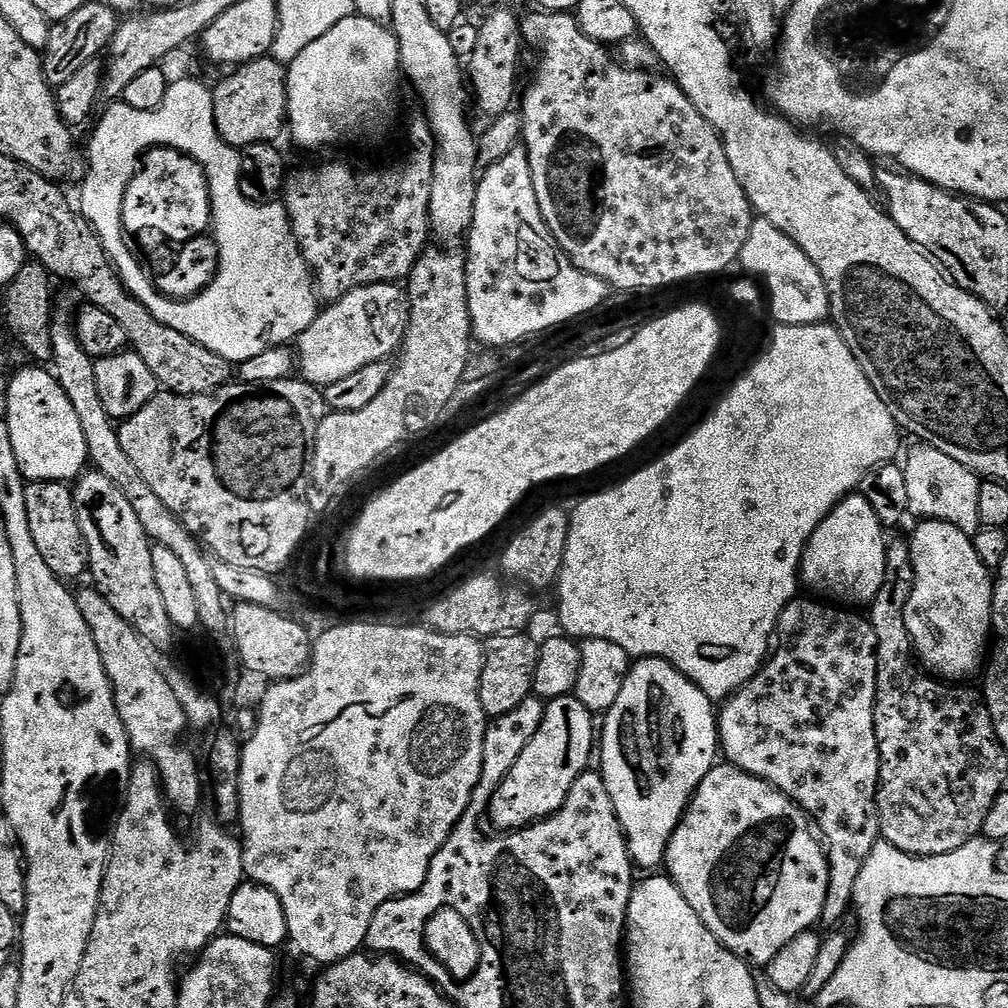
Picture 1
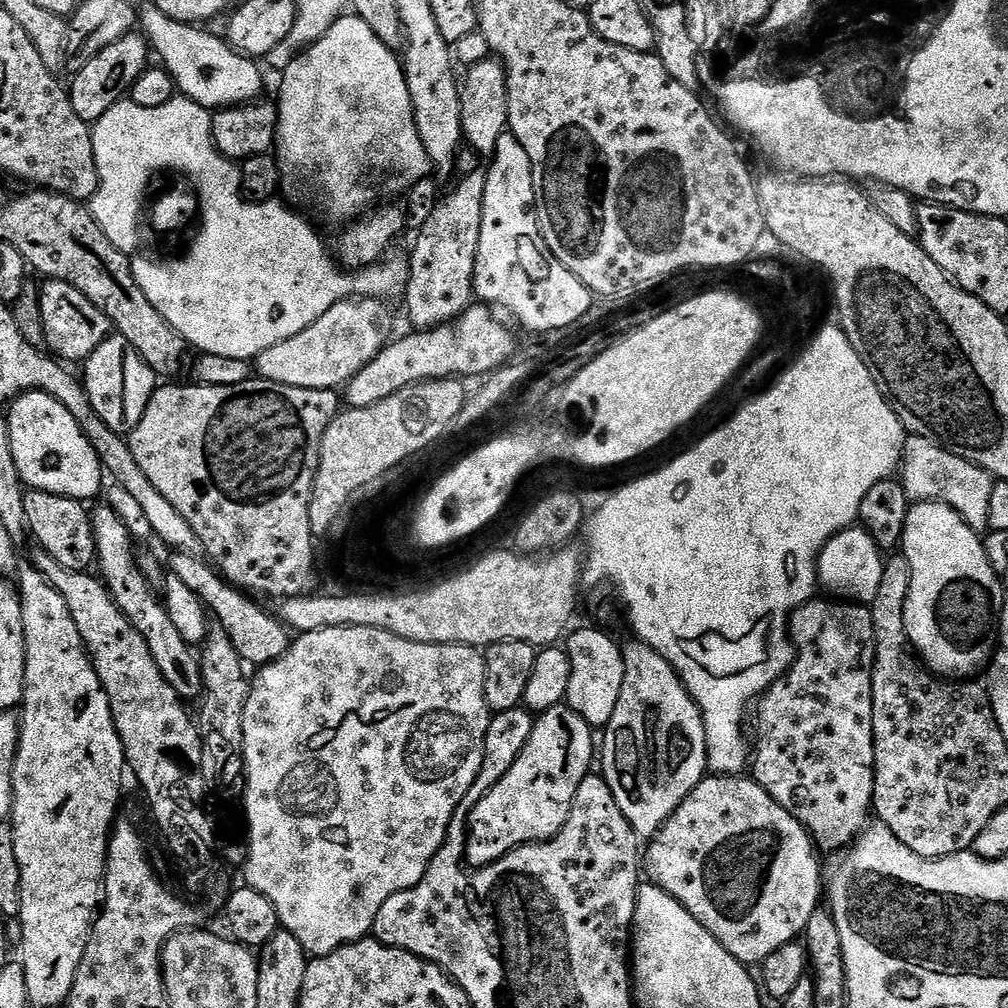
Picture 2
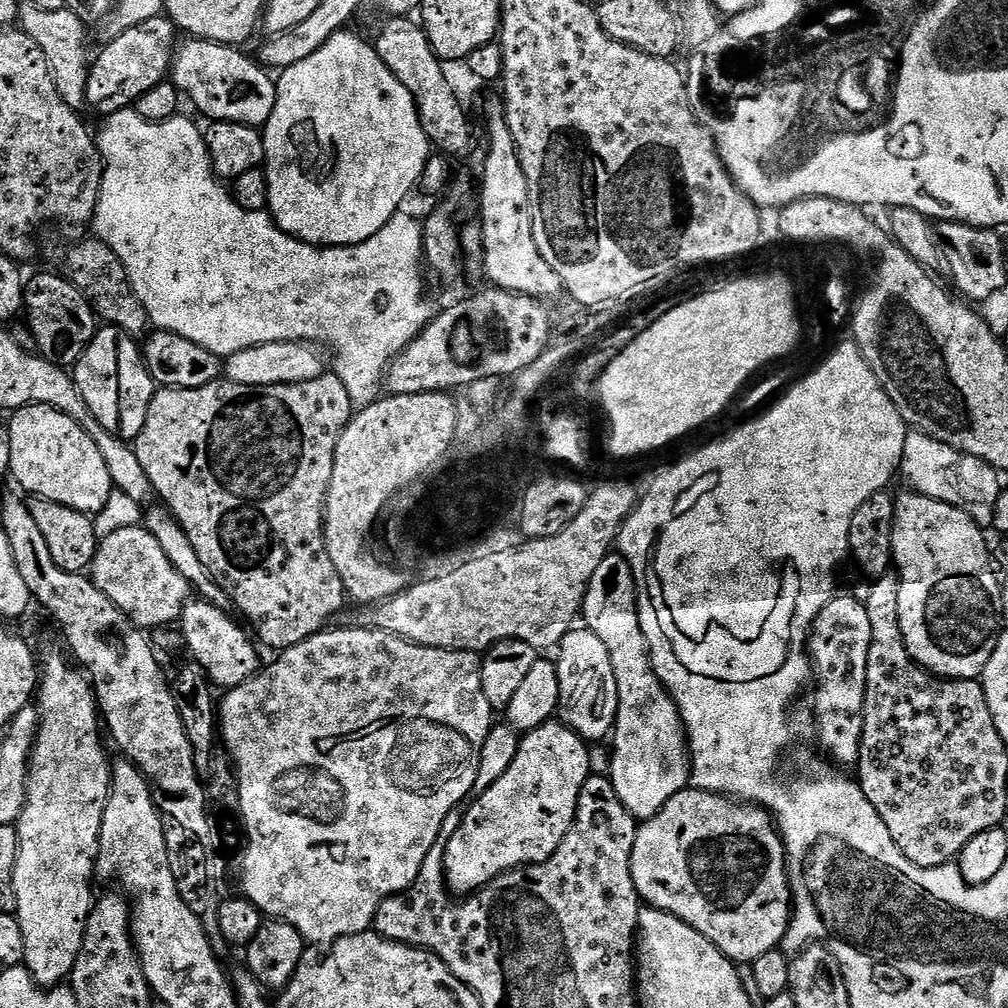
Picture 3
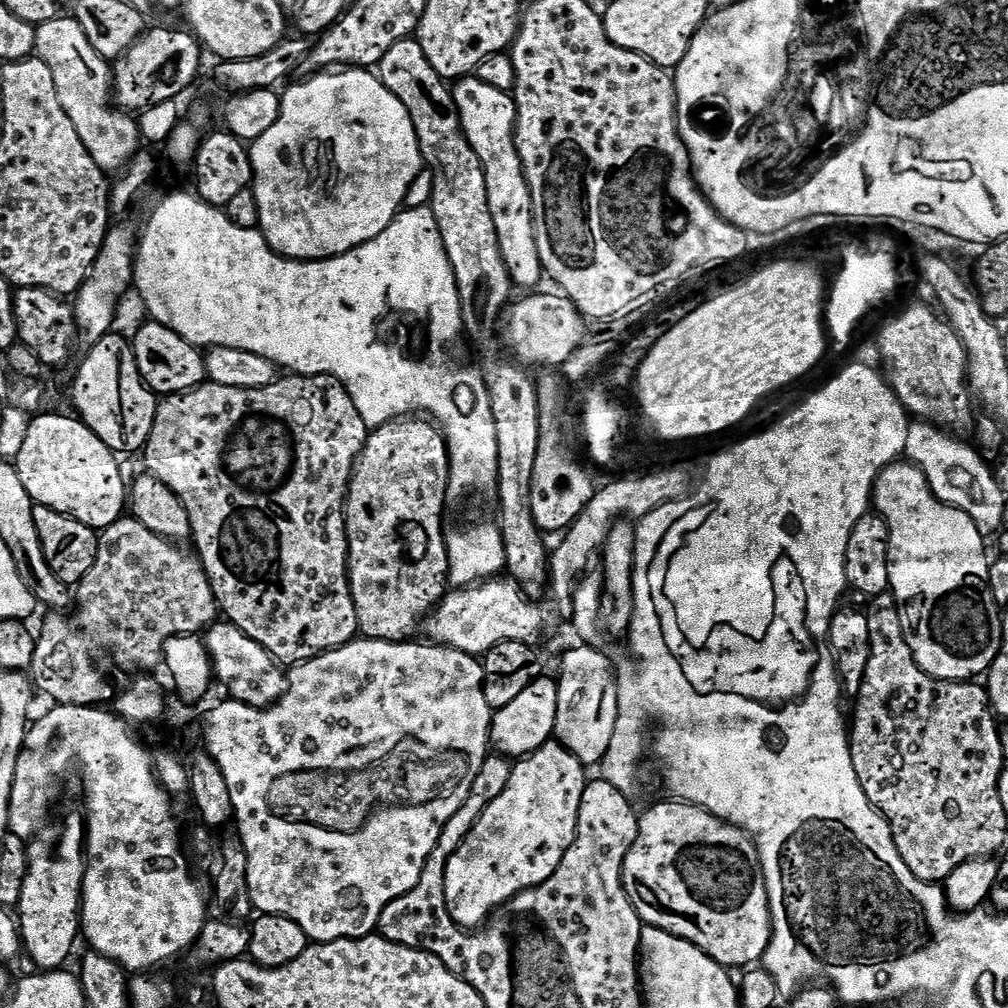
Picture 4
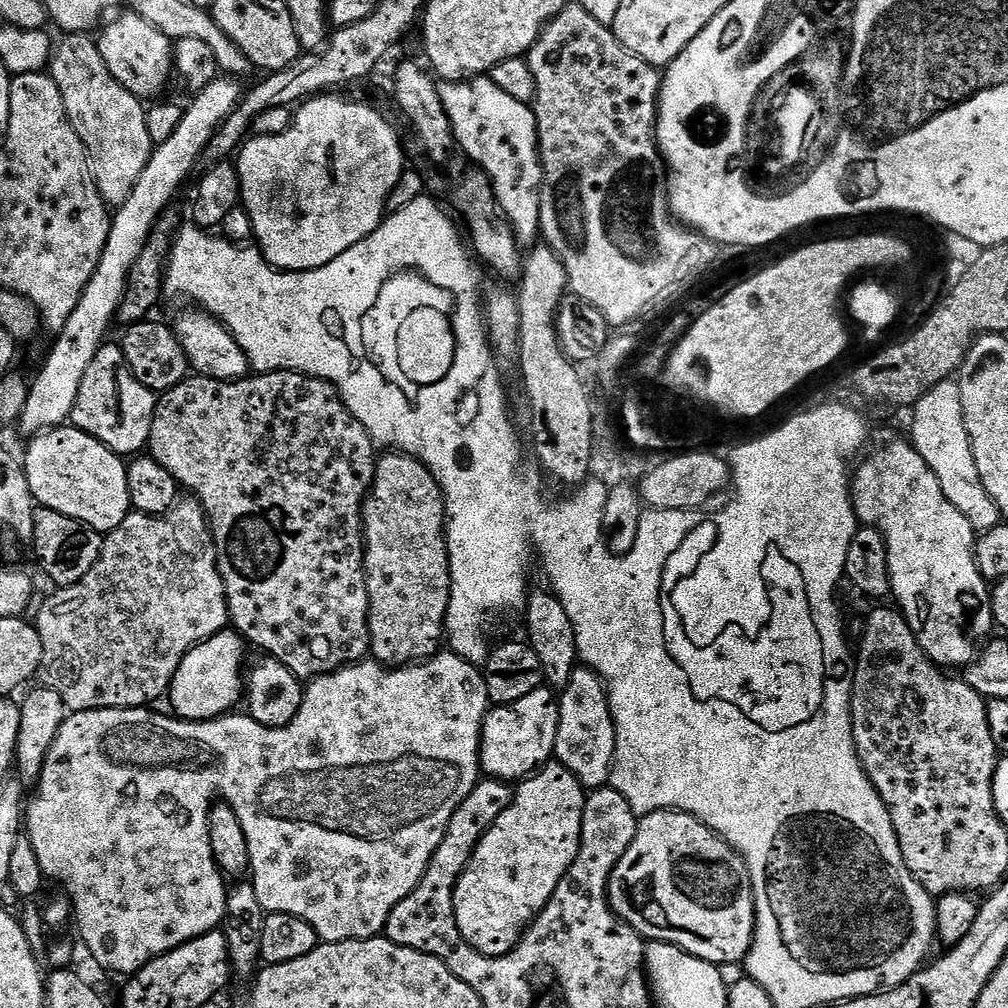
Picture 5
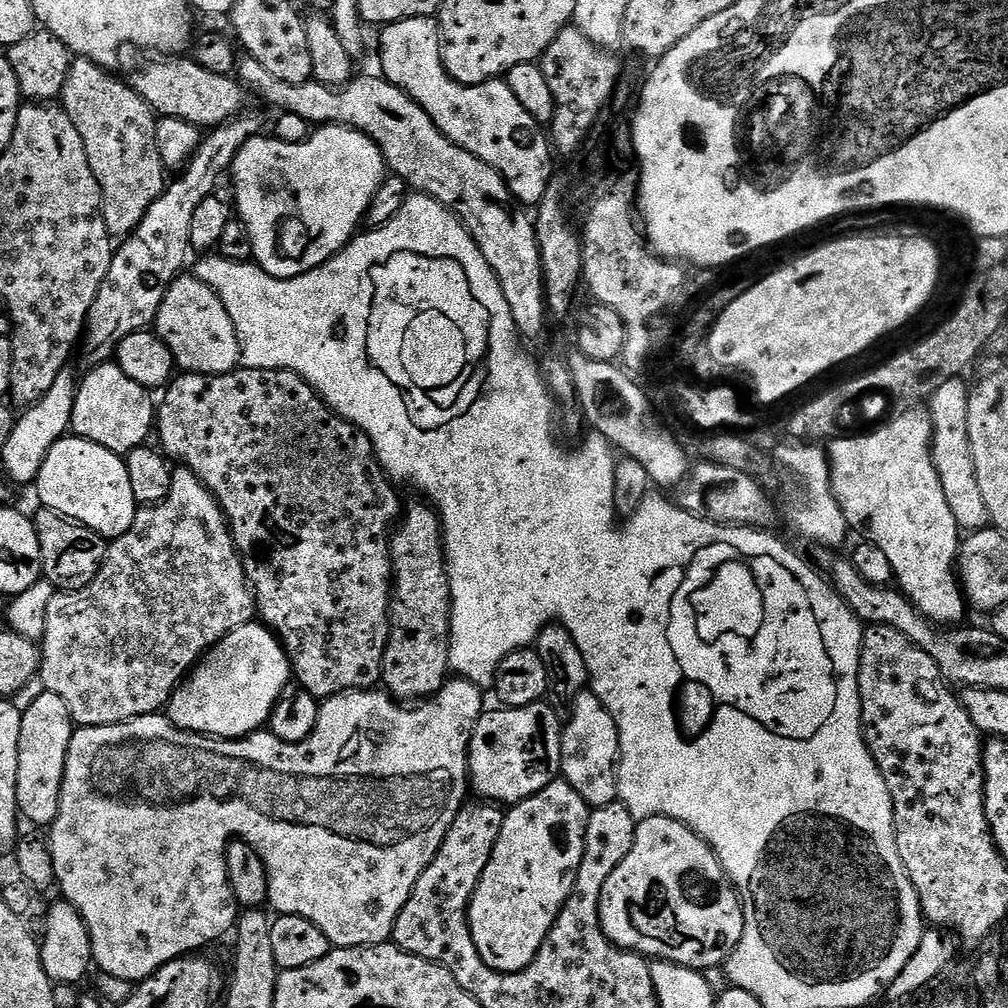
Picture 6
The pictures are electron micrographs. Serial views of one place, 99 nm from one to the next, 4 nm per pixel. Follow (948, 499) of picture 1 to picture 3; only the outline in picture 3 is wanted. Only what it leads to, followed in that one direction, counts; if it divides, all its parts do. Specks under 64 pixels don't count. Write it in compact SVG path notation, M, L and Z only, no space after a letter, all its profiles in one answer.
M913 431L904 437L904 456L900 460L902 476L908 479L913 493L928 496L931 500L941 500L951 508L958 508L968 513L973 524L977 526L991 525L993 493L983 492L976 485L976 480L986 487L995 489L997 473L988 465L973 460L950 446L939 444L932 436Z

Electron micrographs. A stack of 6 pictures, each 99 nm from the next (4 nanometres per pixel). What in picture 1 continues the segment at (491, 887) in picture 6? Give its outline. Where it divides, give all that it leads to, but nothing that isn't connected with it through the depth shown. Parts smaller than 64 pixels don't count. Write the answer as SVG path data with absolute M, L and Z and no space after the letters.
M574 694L547 701L542 726L538 726L534 738L530 738L526 750L518 754L518 762L514 762L510 774L506 774L498 790L494 790L494 798L488 804L487 819L492 820L493 826L496 827L493 829L507 834L518 828L529 828L539 820L548 819L564 805L574 782L589 767L588 759L591 756L593 759L594 756L594 741L598 736L598 728L597 725L596 728L592 725L592 720L594 720L594 713L586 706L582 706L582 702L578 702Z

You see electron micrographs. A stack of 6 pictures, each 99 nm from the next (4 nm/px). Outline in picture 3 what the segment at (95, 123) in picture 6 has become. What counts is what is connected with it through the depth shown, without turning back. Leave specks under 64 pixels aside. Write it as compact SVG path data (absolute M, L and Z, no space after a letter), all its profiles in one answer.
M35 10L21 11L18 17L19 27L42 50L52 79L56 82L56 89L60 96L73 110L79 109L79 104L85 103L84 91L88 85L88 69L90 56L84 53L84 32L86 25L72 12L61 10L59 12L37 12Z

